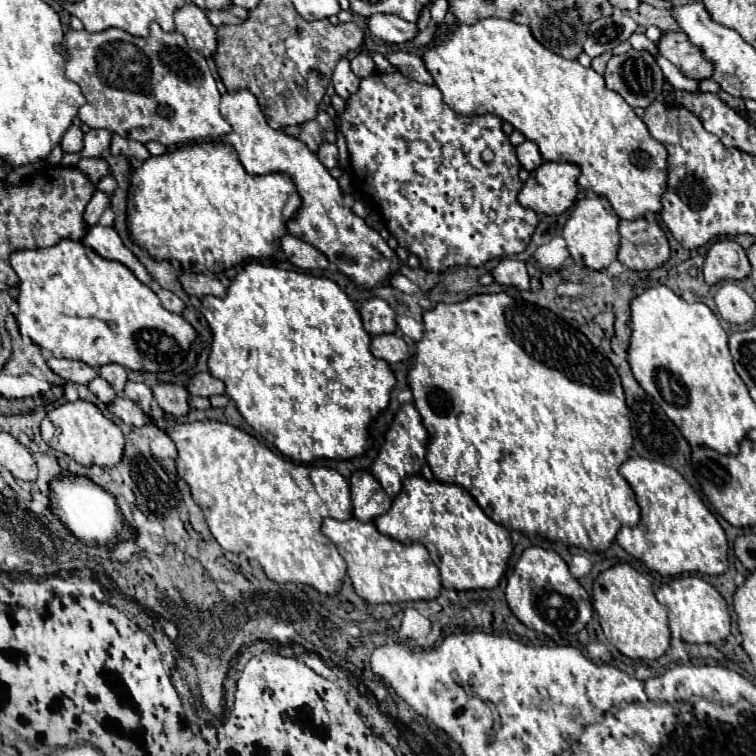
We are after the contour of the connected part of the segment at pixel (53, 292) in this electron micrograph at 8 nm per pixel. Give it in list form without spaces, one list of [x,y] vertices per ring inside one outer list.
[[[60,240],[56,246],[42,250],[16,250],[10,256],[20,284],[18,296],[18,328],[34,344],[50,350],[54,358],[68,358],[86,362],[92,368],[104,364],[120,364],[136,372],[170,372],[180,366],[196,340],[196,330],[178,314],[168,312],[158,296],[142,284],[124,264],[100,258],[82,242]]]

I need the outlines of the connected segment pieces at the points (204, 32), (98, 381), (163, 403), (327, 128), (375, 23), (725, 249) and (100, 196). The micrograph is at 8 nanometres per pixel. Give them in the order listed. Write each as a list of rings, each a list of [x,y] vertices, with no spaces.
[[[188,2],[174,14],[176,32],[184,34],[188,46],[200,52],[204,58],[212,58],[216,52],[216,28],[206,18],[206,12]]]
[[[96,376],[96,378],[88,384],[88,388],[90,388],[90,392],[96,394],[96,398],[102,400],[102,402],[112,402],[112,400],[116,398],[116,392],[112,390],[112,386],[108,386],[108,382],[104,382],[104,378],[100,378],[100,376]]]
[[[158,384],[154,386],[154,398],[158,402],[158,406],[166,412],[172,414],[174,418],[186,416],[188,414],[188,390],[184,386],[176,386],[176,384]]]
[[[318,112],[318,116],[310,122],[296,124],[296,126],[286,126],[284,132],[288,136],[300,138],[308,144],[308,148],[316,153],[322,142],[336,142],[336,130],[334,122],[326,112]]]
[[[374,14],[368,18],[368,26],[374,36],[392,44],[410,42],[418,34],[416,22],[408,22],[394,14]]]
[[[720,240],[712,244],[704,262],[704,280],[718,284],[722,280],[744,280],[748,276],[750,262],[746,250],[734,240]]]
[[[96,190],[94,196],[92,196],[92,200],[88,202],[88,206],[86,206],[86,210],[84,210],[84,222],[86,222],[86,226],[88,226],[88,228],[96,226],[98,220],[100,220],[100,216],[102,216],[102,212],[104,212],[108,206],[110,206],[110,198],[108,198],[104,192]]]

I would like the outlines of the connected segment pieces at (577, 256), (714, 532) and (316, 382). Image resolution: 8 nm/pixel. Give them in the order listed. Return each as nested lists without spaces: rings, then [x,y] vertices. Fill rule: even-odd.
[[[590,196],[582,198],[574,204],[574,210],[570,218],[566,220],[562,228],[562,238],[566,240],[568,252],[574,260],[582,260],[586,268],[592,270],[604,270],[612,260],[616,260],[618,246],[620,246],[620,234],[618,234],[618,222],[620,218],[612,210],[610,202],[602,196]]]
[[[636,456],[620,466],[620,474],[632,486],[642,508],[640,524],[636,528],[622,528],[616,538],[628,554],[662,576],[684,572],[718,576],[728,570],[728,540],[722,526],[674,468]]]
[[[252,262],[244,266],[244,270],[232,280],[226,298],[216,296],[204,296],[202,300],[202,312],[212,328],[214,340],[212,340],[212,352],[208,358],[208,368],[214,378],[220,378],[226,384],[226,394],[236,402],[236,408],[244,416],[244,420],[266,440],[270,442],[280,454],[288,456],[294,462],[310,464],[318,458],[330,458],[330,460],[350,460],[356,456],[362,456],[370,444],[370,426],[378,414],[382,414],[388,408],[390,392],[396,384],[394,372],[388,366],[388,362],[378,360],[370,352],[370,334],[362,326],[362,318],[354,302],[340,290],[340,286],[324,276],[312,276],[308,272],[298,270],[282,270],[276,266],[262,266],[258,262]]]

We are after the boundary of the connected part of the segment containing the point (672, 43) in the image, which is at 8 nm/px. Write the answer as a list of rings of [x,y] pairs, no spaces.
[[[668,32],[658,44],[658,50],[664,58],[668,58],[672,64],[676,64],[684,76],[694,80],[706,80],[712,76],[712,62],[688,42],[688,36],[684,32]]]

